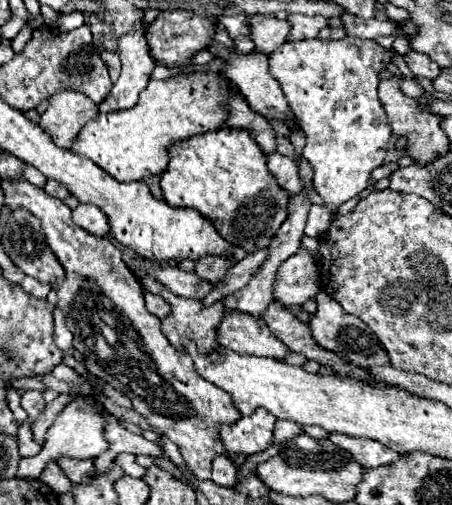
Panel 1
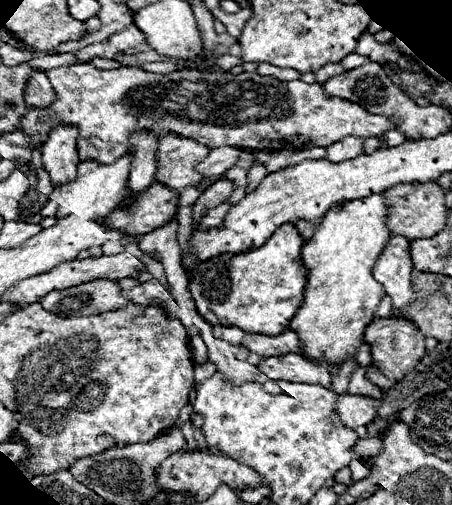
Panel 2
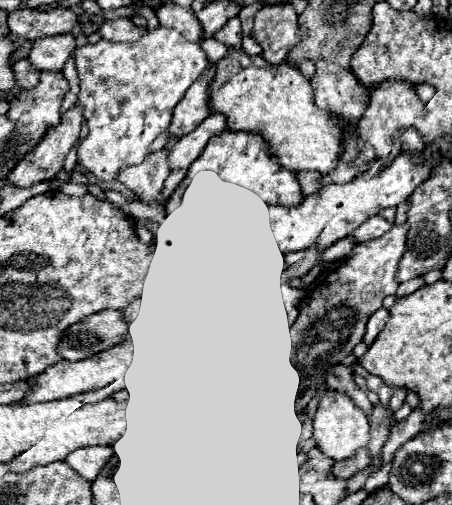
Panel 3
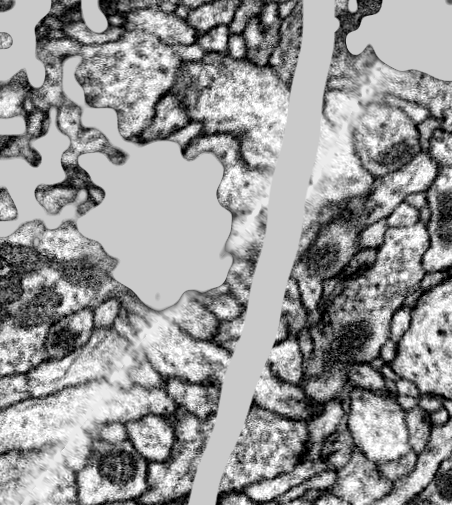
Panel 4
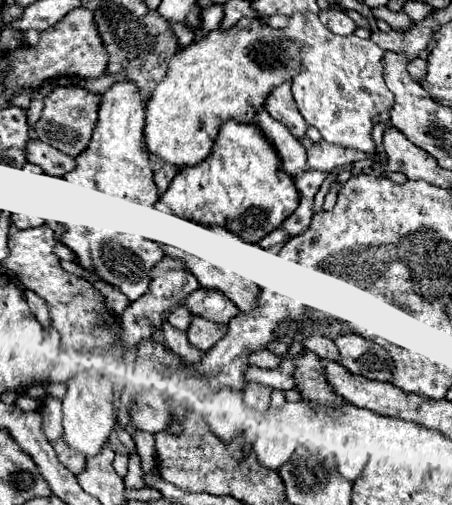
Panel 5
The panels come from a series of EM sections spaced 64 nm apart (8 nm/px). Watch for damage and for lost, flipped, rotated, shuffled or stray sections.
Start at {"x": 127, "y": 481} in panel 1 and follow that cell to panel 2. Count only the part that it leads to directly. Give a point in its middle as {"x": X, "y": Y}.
{"x": 82, "y": 6}

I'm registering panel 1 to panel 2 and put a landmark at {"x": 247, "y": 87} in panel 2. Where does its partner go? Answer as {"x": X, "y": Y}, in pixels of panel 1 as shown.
{"x": 90, "y": 338}

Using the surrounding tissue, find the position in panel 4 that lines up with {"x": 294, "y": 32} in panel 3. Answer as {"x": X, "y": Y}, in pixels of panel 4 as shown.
{"x": 279, "y": 36}

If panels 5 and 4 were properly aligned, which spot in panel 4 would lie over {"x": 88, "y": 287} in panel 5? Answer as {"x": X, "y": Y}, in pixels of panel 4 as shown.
{"x": 350, "y": 295}

